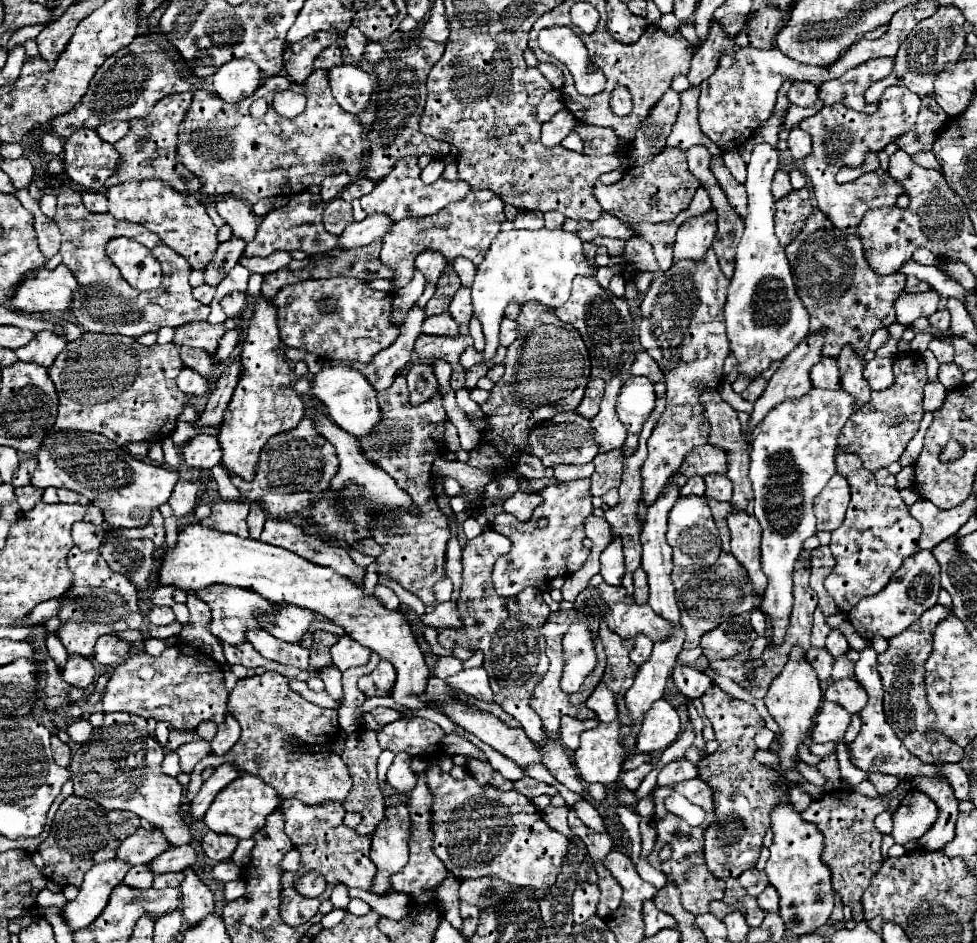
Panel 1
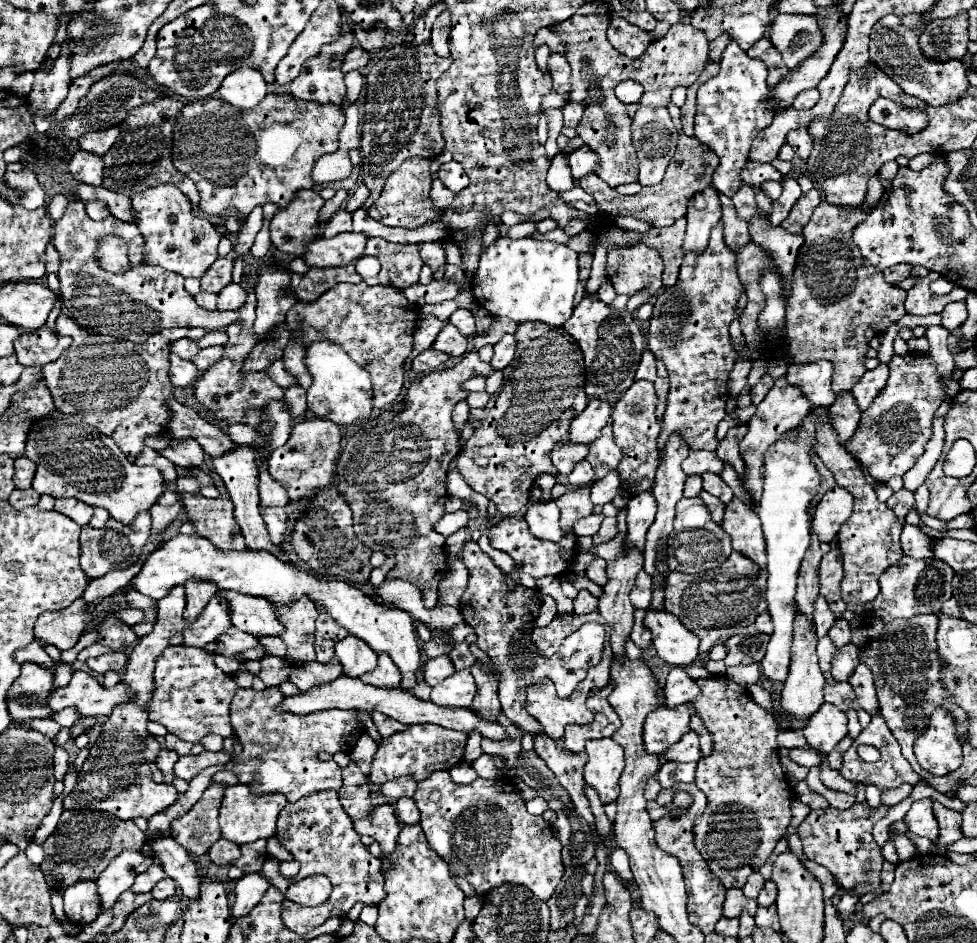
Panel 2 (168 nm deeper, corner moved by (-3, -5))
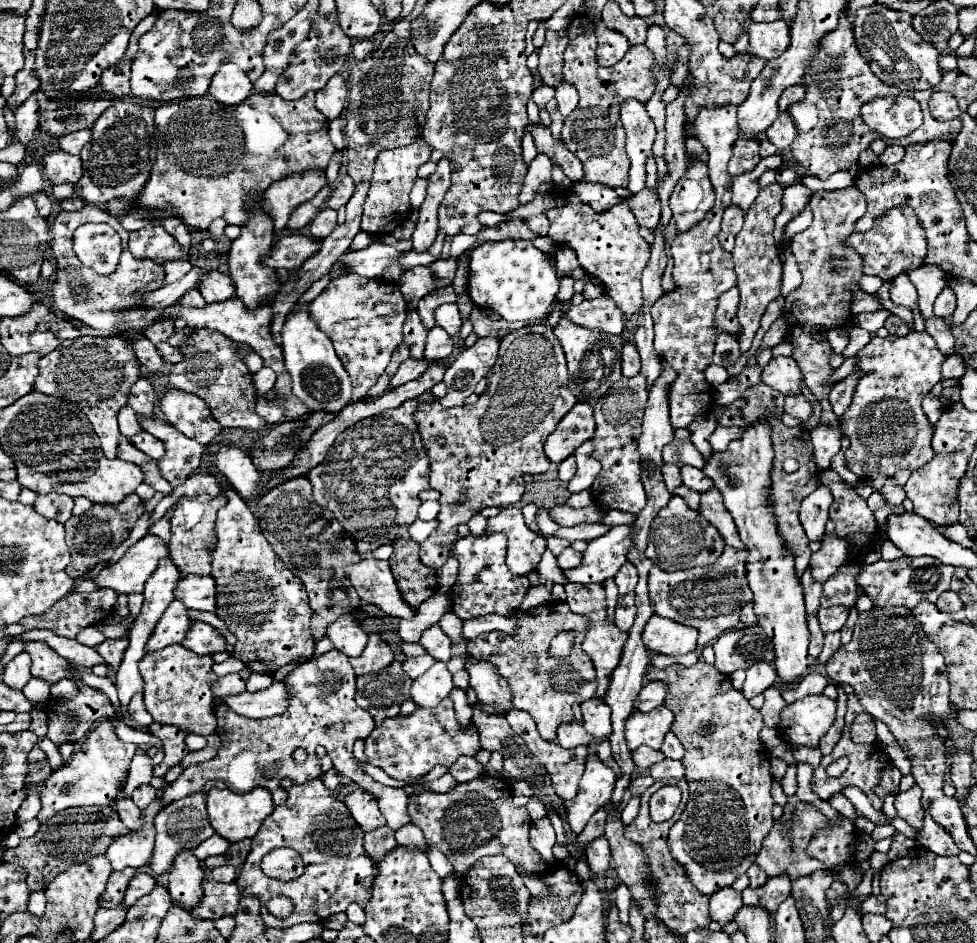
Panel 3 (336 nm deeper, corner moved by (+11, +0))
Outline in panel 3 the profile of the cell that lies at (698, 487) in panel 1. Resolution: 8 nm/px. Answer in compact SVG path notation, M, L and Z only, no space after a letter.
M664 465L662 475L664 475L664 483L666 483L668 491L674 491L676 487L682 485L682 475L680 475L680 469L676 465Z

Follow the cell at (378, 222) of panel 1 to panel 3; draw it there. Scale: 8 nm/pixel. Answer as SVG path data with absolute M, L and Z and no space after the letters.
M284 235L270 251L270 255L266 255L266 259L262 259L262 263L266 263L268 267L274 269L288 269L288 271L296 271L298 267L302 267L302 263L316 255L320 251L322 241L306 237L306 235Z

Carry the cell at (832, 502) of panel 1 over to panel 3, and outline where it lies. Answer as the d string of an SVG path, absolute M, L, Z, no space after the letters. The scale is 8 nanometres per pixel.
M820 485L812 495L808 495L802 501L800 523L810 541L822 541L824 525L828 521L828 509L830 509L832 501L834 501L832 491L824 485Z

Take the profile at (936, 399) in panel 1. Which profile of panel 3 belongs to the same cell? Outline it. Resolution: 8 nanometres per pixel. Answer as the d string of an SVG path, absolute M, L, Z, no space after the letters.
M922 265L912 271L908 271L910 281L918 289L918 309L924 319L930 319L934 299L940 295L940 291L948 285L946 275L936 265Z

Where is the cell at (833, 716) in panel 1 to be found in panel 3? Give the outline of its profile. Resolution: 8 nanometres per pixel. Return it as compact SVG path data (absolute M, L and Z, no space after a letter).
M812 695L790 703L782 711L780 733L790 743L818 747L818 741L834 723L836 701L826 695Z

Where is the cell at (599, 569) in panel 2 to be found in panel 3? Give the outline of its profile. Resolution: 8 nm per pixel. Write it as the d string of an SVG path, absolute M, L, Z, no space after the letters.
M572 547L564 549L564 551L558 555L558 565L560 565L564 571L578 567L578 563L582 563L582 555L580 555L578 551L574 551Z

